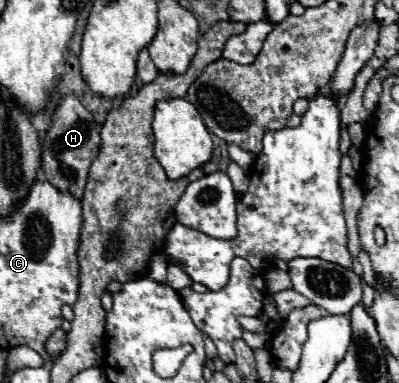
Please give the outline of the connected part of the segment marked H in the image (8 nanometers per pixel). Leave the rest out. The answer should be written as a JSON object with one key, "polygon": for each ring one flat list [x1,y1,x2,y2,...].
{"polygon":[[64,95,58,107,52,113,52,125,42,139,42,171,44,177,58,189,70,191,74,197,82,197,88,169,98,155,102,145,98,125,94,123,92,113,74,97]]}

